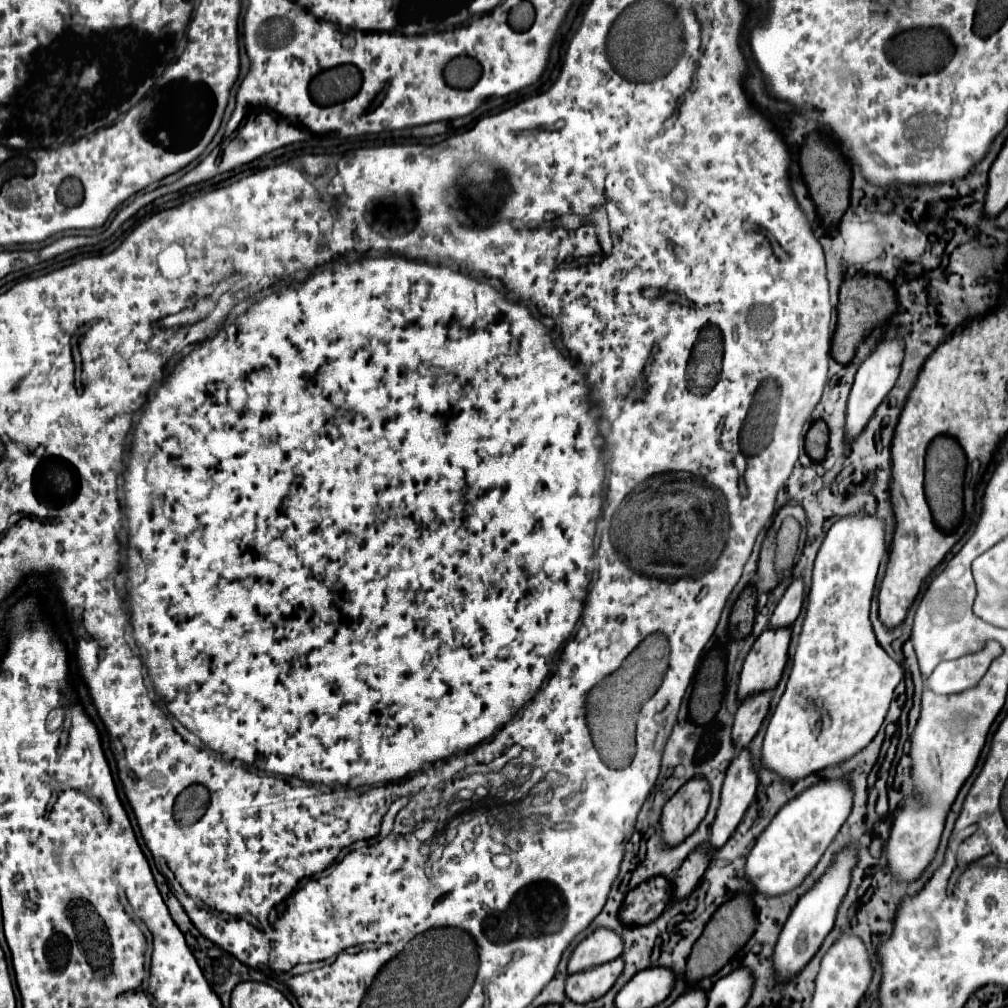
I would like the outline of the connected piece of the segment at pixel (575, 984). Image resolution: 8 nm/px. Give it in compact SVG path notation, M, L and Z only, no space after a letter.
M618 957L598 967L568 975L566 979L568 999L572 999L574 1003L586 1003L602 997L616 983L622 969L624 969L624 959Z

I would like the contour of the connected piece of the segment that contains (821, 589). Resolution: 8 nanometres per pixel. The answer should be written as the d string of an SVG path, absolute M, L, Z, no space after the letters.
M844 517L842 521L834 523L824 537L814 563L806 619L794 653L792 673L770 719L762 747L764 763L782 779L798 781L824 767L850 759L874 739L876 731L883 724L894 690L902 679L900 665L884 655L884 649L878 645L870 623L870 601L884 551L884 525L876 517Z

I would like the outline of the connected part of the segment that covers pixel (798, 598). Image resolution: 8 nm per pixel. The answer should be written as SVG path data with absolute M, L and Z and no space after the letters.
M796 577L784 591L784 595L770 619L770 625L772 627L792 625L796 621L796 617L800 615L802 601L804 601L804 581L802 581L802 577Z

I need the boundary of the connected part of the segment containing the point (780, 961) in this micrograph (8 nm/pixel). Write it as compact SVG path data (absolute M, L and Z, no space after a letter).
M854 845L842 847L836 853L832 865L826 869L826 873L814 883L814 887L810 887L800 897L800 901L792 909L792 913L790 913L782 933L780 933L776 951L774 951L774 967L776 967L776 977L778 979L786 981L786 979L794 977L808 963L808 959L814 957L814 953L820 949L824 937L834 927L836 911L838 911L838 905L842 903L842 899L844 899L844 895L850 887L850 875L852 875L852 869L854 869L856 861L858 861L856 847Z

